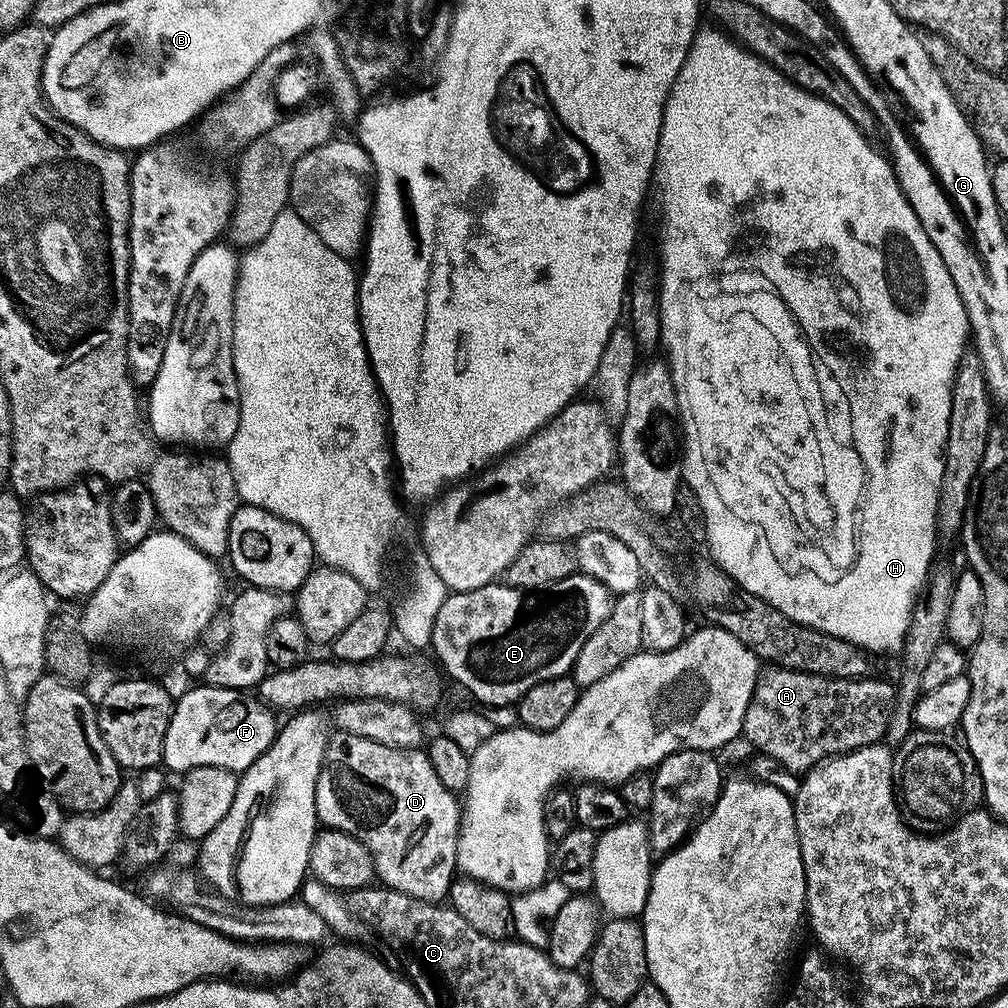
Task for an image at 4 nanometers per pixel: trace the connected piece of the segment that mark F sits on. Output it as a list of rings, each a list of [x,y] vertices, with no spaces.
[[[199,686],[184,692],[175,701],[172,717],[168,720],[168,729],[164,735],[163,767],[169,773],[185,774],[196,767],[222,767],[226,771],[242,774],[276,741],[278,723],[277,713],[263,700],[253,698],[234,688],[213,688]]]

